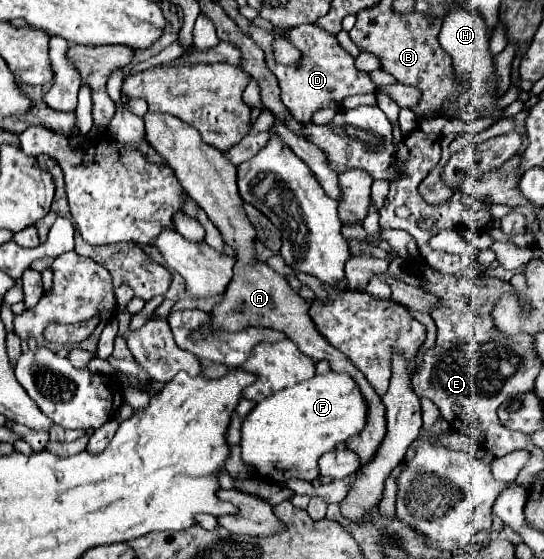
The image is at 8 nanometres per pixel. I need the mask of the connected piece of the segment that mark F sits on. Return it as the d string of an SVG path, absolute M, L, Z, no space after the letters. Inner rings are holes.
M328 372L322 376L314 376L310 380L298 382L286 390L274 392L270 398L258 402L242 422L242 462L250 466L256 476L266 482L286 484L288 478L300 478L312 482L318 478L318 458L336 448L338 442L346 442L348 436L362 432L366 424L366 400L358 390L358 384L348 374Z

